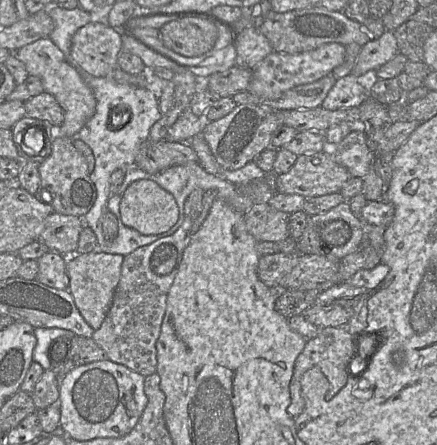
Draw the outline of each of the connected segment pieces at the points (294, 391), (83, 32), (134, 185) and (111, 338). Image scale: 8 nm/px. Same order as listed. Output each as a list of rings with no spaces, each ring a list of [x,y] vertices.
[[[325,327],[315,337],[308,340],[303,351],[299,354],[294,365],[294,373],[290,381],[291,403],[288,413],[294,418],[300,415],[305,408],[305,400],[301,392],[301,377],[308,369],[318,366],[330,382],[330,389],[325,394],[325,400],[331,401],[334,396],[346,385],[350,375],[350,362],[355,363],[358,356],[358,340],[366,335],[353,335],[347,327]]]
[[[95,17],[79,28],[72,38],[70,63],[94,77],[106,77],[118,67],[122,32],[109,26],[104,17]]]
[[[140,179],[132,182],[121,195],[122,222],[141,234],[160,234],[178,220],[175,198],[155,181]]]
[[[185,216],[182,225],[173,234],[159,238],[124,256],[120,280],[111,307],[101,327],[95,330],[92,336],[92,339],[106,352],[110,361],[125,365],[144,377],[157,371],[156,341],[165,314],[167,294],[178,272],[184,250],[189,245],[192,235],[197,231],[196,225],[193,225],[195,219]]]

